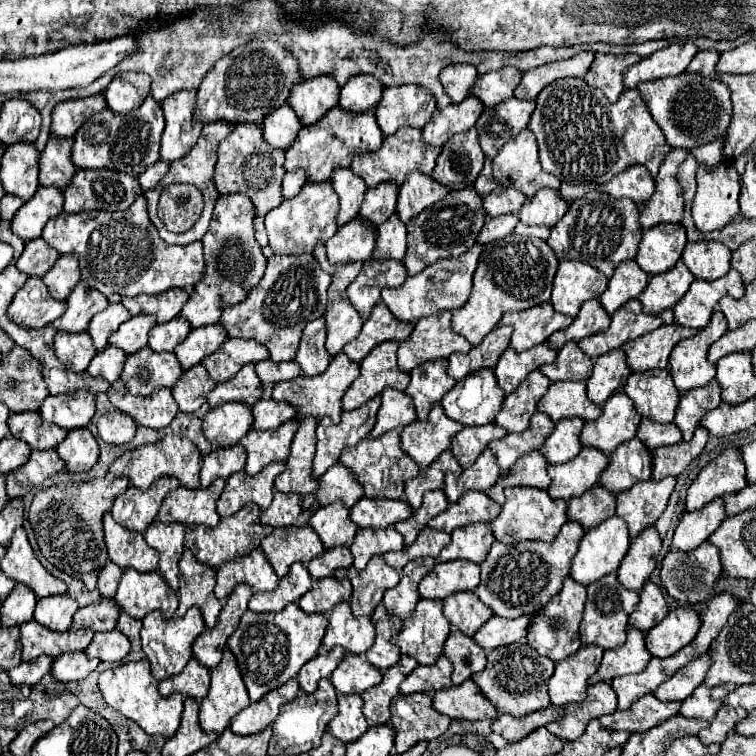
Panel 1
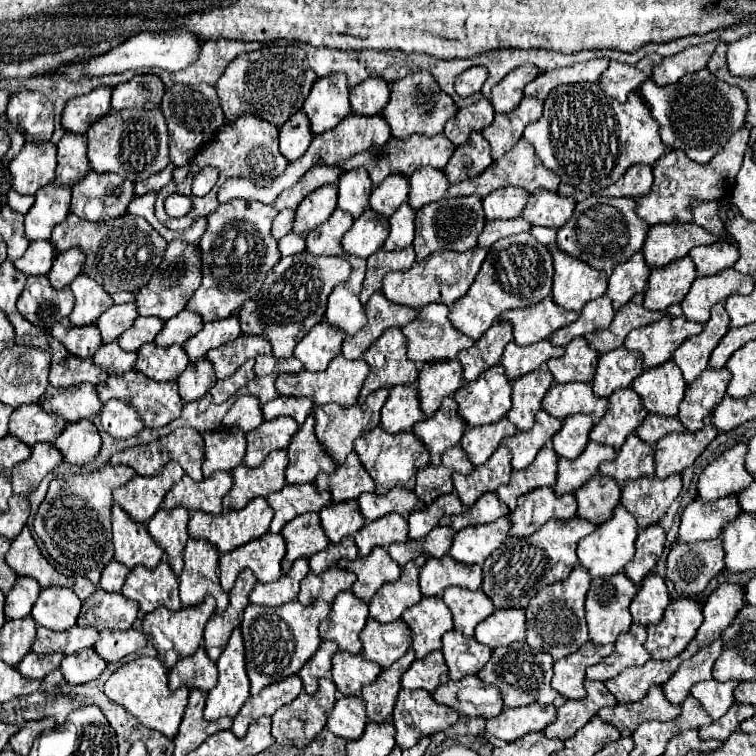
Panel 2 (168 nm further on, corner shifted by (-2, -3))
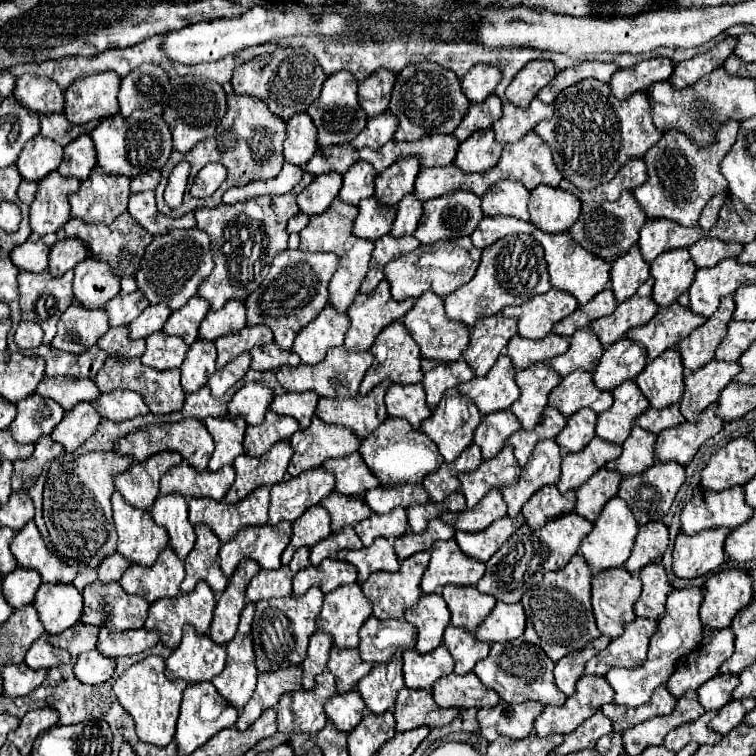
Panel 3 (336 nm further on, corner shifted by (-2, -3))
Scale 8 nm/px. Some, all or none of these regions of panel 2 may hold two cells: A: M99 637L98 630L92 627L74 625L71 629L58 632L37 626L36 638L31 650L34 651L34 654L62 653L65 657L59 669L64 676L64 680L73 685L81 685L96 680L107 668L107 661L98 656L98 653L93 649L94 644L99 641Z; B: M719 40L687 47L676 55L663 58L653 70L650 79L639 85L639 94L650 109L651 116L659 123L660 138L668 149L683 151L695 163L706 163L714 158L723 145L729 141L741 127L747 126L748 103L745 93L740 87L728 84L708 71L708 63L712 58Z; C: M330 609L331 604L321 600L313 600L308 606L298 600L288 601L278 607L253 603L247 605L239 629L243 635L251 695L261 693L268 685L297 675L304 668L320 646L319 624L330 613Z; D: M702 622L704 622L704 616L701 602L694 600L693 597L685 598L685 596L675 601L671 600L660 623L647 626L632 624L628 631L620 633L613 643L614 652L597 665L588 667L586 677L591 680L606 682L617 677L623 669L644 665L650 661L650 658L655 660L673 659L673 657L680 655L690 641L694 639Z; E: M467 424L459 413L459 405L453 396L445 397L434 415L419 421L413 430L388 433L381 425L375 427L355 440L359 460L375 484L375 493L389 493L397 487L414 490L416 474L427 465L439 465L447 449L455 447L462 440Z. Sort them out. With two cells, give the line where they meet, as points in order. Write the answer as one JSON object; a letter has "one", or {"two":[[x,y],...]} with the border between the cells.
{"A":{"two":[[92,648],[83,648],[65,656]]},"B":{"two":[[707,68],[689,72],[671,84],[660,85],[650,78]]},"C":"one","D":{"two":[[647,626],[644,647],[651,657]]},"E":{"two":[[413,430],[428,450],[429,463]]}}

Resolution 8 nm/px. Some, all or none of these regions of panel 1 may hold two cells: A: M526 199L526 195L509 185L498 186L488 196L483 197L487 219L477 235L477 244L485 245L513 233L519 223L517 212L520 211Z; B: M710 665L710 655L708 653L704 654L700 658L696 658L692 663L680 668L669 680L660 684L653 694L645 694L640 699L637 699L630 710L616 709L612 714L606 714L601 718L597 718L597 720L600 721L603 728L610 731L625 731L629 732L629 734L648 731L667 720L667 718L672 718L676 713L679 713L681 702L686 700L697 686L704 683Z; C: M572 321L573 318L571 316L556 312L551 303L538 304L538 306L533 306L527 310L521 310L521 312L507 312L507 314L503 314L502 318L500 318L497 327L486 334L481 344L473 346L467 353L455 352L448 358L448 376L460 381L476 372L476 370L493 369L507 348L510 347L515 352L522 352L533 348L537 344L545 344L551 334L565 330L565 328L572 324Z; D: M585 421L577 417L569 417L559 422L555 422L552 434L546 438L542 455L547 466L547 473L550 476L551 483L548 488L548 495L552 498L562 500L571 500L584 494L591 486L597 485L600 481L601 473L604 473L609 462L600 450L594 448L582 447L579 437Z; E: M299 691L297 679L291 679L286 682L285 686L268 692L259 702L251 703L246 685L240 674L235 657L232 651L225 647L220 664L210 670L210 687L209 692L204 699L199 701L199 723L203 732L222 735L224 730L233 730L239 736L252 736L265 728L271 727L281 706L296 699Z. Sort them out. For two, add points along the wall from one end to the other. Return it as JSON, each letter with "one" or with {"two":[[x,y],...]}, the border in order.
{"A":{"two":[[516,214],[510,212],[487,217]]},"B":{"two":[[653,692],[661,701],[678,700],[680,702]]},"C":{"two":[[497,327],[507,324],[512,328],[509,346]]},"D":{"two":[[583,447],[568,461],[549,465]]},"E":{"two":[[251,703],[244,707],[229,722],[229,728]]}}

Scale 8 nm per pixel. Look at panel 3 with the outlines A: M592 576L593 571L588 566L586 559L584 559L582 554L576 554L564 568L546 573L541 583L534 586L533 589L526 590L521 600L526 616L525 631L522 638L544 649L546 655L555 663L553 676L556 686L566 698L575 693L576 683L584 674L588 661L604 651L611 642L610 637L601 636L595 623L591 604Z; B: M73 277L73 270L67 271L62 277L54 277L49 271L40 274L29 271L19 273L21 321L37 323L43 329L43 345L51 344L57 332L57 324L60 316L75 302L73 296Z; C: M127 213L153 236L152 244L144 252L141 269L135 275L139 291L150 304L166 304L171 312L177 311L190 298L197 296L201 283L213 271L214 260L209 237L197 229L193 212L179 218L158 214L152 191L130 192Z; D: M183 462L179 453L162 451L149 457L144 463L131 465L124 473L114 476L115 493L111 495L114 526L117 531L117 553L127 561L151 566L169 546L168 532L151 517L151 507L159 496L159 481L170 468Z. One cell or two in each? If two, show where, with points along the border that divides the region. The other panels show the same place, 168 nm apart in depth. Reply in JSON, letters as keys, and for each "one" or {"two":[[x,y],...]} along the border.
{"A":{"two":[[600,636],[598,635],[590,640],[579,650],[564,656],[555,664]]},"B":"one","C":{"two":[[195,227],[173,228],[162,235],[153,237]]},"D":{"two":[[115,491],[117,490],[130,504],[149,511]]}}

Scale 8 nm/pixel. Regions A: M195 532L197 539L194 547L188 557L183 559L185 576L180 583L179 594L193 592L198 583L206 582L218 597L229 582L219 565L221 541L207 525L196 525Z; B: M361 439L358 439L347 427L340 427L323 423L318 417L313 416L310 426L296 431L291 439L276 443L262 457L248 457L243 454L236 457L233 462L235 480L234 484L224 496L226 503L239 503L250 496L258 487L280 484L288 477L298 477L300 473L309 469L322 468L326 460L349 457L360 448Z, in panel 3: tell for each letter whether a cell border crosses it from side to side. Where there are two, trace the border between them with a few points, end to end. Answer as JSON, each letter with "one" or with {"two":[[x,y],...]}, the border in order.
{"A":"one","B":{"two":[[289,440],[293,454],[287,464],[287,474]]}}

